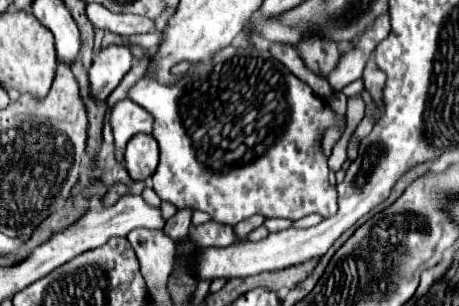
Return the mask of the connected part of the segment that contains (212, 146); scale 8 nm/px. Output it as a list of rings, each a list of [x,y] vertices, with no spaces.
[[[234,46],[222,48],[220,52],[216,52],[216,56],[212,56],[212,60],[208,60],[208,64],[200,64],[200,68],[196,68],[196,72],[192,74],[188,72],[188,64],[176,64],[172,72],[180,72],[180,80],[172,86],[162,86],[162,84],[156,84],[156,80],[148,80],[146,76],[142,76],[128,90],[128,98],[140,104],[144,110],[148,110],[150,116],[154,118],[152,136],[160,144],[160,164],[152,176],[152,186],[162,200],[172,202],[176,208],[202,210],[210,214],[214,222],[228,224],[228,226],[236,226],[240,220],[246,220],[254,214],[262,214],[264,218],[288,218],[288,220],[300,220],[308,214],[320,214],[322,218],[330,218],[336,214],[338,210],[336,208],[336,186],[330,186],[328,182],[328,166],[326,166],[326,156],[322,152],[322,138],[324,138],[324,132],[332,126],[342,126],[342,132],[344,132],[346,124],[342,124],[336,118],[330,104],[322,100],[320,96],[316,96],[306,82],[298,80],[280,60],[272,58],[268,50],[262,52],[256,48],[234,48]]]

